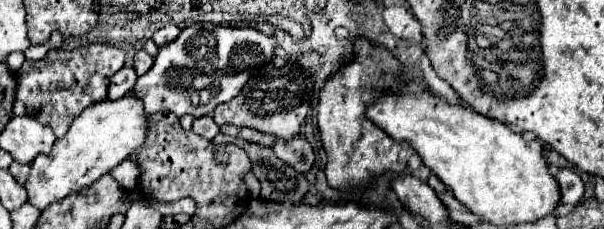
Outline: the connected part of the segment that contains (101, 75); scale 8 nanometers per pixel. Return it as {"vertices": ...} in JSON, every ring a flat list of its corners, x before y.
{"vertices":[[92,43,72,51,52,49,40,61,26,59,18,71,18,99,26,103,28,113,42,125,50,125,56,137,64,137,74,117,88,105,108,97,108,85,116,71,124,67,124,53,114,45]]}

